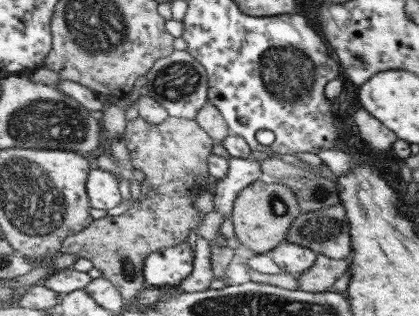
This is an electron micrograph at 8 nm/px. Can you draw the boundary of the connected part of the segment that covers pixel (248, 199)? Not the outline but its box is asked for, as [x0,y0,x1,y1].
[232,179,300,253]

